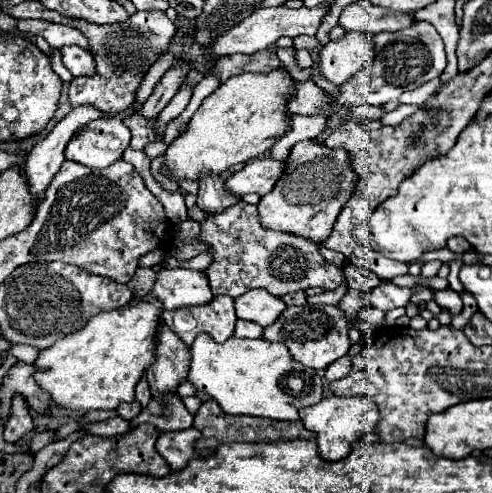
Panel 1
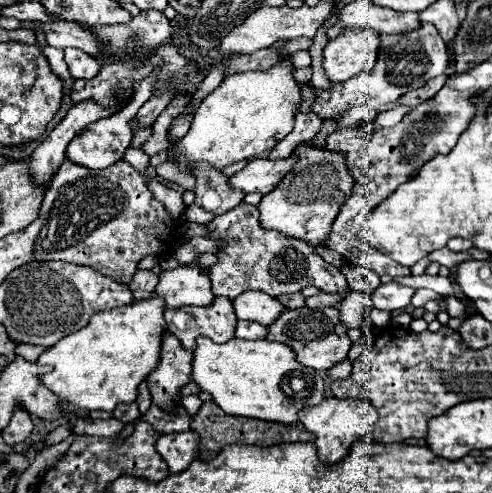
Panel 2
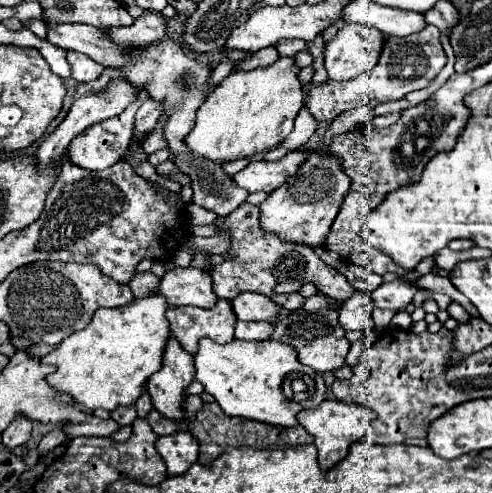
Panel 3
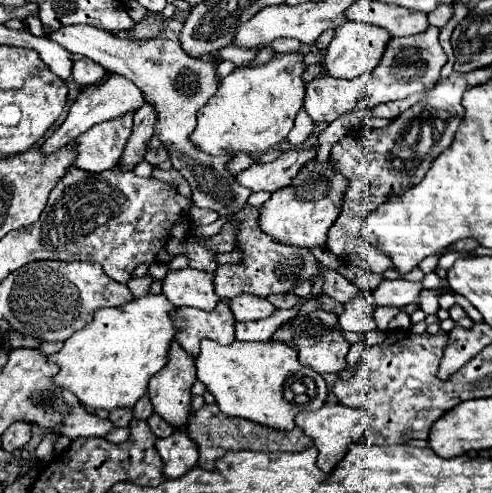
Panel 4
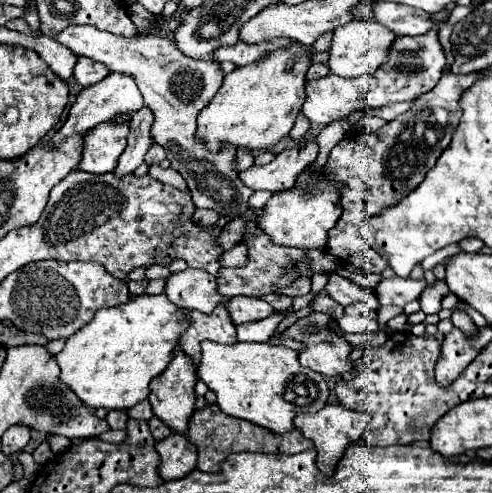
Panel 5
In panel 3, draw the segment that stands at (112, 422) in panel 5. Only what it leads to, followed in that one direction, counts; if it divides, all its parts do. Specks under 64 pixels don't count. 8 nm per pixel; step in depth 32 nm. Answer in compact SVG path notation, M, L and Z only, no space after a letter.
M120 406L120 408L116 408L116 410L110 414L110 418L112 418L114 422L118 422L120 426L128 426L128 424L132 424L132 420L136 418L136 408L134 408L134 406Z

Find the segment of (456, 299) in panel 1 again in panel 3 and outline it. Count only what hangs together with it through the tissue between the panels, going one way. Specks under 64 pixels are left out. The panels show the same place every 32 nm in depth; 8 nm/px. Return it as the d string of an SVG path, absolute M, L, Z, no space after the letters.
M452 302L452 304L448 306L448 314L450 314L458 324L466 324L466 322L470 322L468 312L466 312L460 304L456 304L456 302Z

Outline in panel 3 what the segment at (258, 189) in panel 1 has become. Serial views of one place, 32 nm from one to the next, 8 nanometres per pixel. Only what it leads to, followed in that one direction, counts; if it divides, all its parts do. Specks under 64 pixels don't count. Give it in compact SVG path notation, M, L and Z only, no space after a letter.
M294 150L288 152L284 158L276 162L264 162L254 160L250 162L240 174L234 176L234 182L248 192L274 192L278 186L282 186L290 176L296 174L298 166L308 158L308 152Z

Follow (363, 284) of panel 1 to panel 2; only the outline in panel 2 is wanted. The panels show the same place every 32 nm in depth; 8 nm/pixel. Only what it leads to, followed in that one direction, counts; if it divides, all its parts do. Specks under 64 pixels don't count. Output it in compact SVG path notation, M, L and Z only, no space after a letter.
M344 264L340 268L340 272L346 276L348 284L352 290L362 290L362 292L372 292L382 280L378 274L374 274L368 268L356 266L356 264Z

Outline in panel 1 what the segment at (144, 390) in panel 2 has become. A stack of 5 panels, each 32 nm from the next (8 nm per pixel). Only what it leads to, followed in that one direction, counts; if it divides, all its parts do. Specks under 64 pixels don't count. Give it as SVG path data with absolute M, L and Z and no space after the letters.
M142 378L140 380L140 384L136 386L136 400L140 402L140 406L142 406L142 410L148 406L148 402L150 402L150 388L148 388L148 382Z

